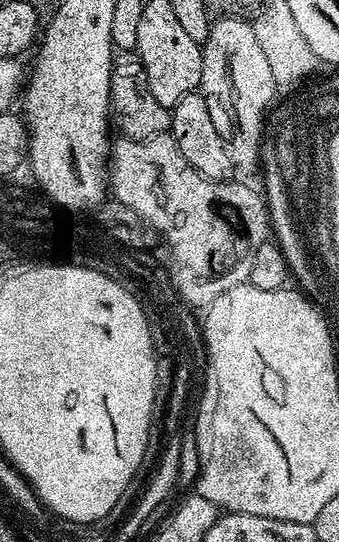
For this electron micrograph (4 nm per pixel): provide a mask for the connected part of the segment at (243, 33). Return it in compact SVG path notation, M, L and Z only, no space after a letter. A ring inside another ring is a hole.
M230 16L216 19L210 25L209 35L201 48L201 59L203 60L203 72L201 73L201 86L206 95L218 98L225 102L229 109L229 114L233 117L233 142L229 146L229 154L233 157L233 169L240 170L258 169L261 161L261 146L263 135L266 133L267 115L274 105L273 97L279 93L279 87L275 76L271 76L271 67L267 65L267 60L259 49L259 39L255 37L252 21L244 22L241 16Z

